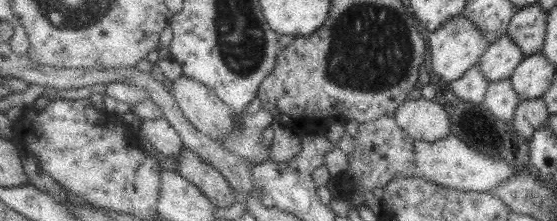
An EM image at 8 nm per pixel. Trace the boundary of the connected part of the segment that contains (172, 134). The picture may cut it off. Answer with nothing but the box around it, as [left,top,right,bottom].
[136,119,183,157]

